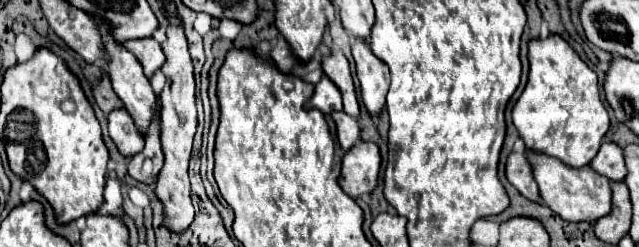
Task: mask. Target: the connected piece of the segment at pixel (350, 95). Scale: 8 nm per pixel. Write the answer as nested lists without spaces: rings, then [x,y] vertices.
[[[330,53],[322,57],[322,69],[330,81],[336,83],[336,87],[342,91],[344,97],[344,111],[352,115],[354,119],[360,117],[360,107],[356,99],[356,89],[352,81],[352,71],[348,65],[348,59],[342,53]]]

